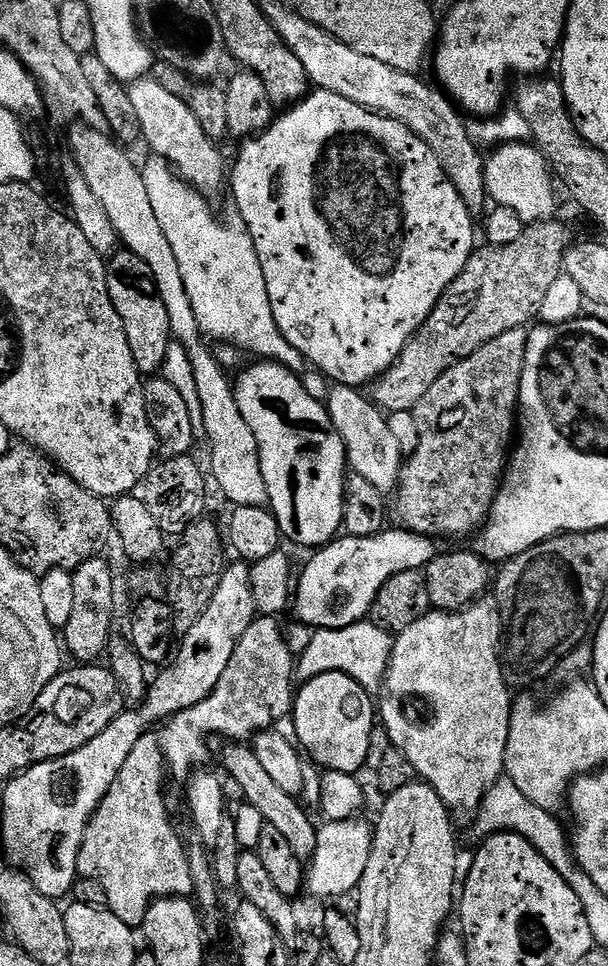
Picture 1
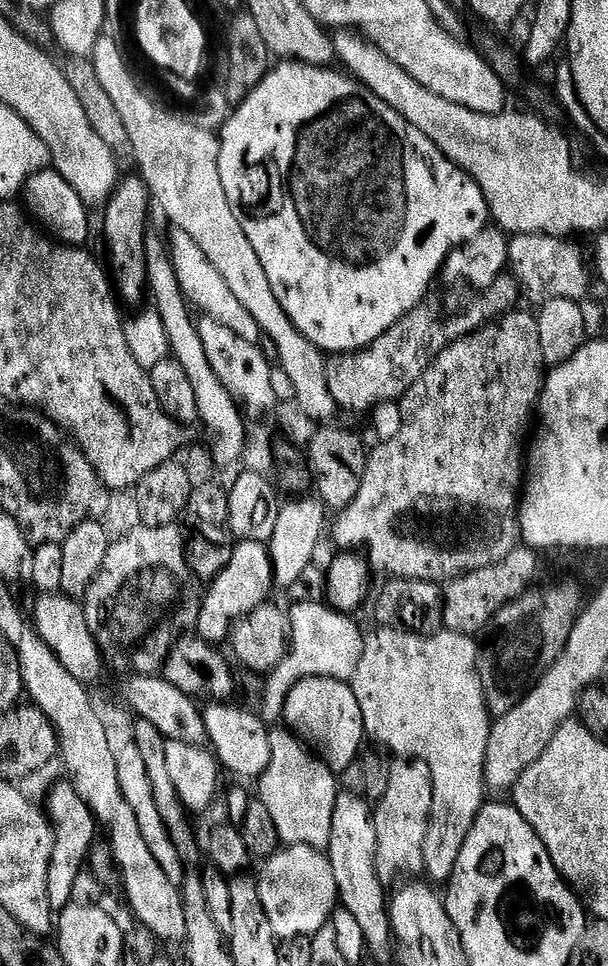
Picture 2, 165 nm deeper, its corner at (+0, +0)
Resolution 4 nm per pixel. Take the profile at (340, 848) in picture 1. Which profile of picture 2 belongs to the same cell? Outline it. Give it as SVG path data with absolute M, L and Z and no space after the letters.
M293 844L281 847L274 855L267 857L263 864L264 869L258 872L262 910L266 910L266 918L277 938L289 940L295 936L313 937L317 932L321 932L331 921L332 913L338 907L334 870L330 866L327 855L319 848Z

